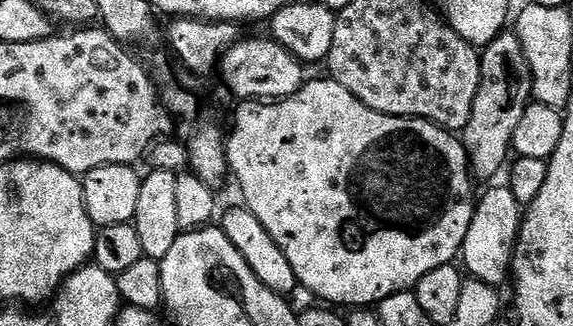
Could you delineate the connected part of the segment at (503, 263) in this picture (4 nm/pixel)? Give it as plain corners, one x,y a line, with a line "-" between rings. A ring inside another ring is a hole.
508,185
493,187
485,196
476,200
473,208
471,229
467,229
465,243
461,246
460,258
465,259
463,267
472,278
487,285
500,288
501,282
508,280
513,265
513,250
517,244
517,234
521,228
523,204
515,201

